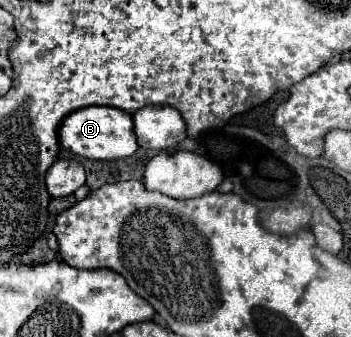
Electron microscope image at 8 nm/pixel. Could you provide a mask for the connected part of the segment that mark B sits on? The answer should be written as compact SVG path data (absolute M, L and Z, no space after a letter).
M86 106L68 114L58 128L58 144L60 148L66 148L90 160L128 158L138 150L138 144L134 138L132 116L112 106Z

